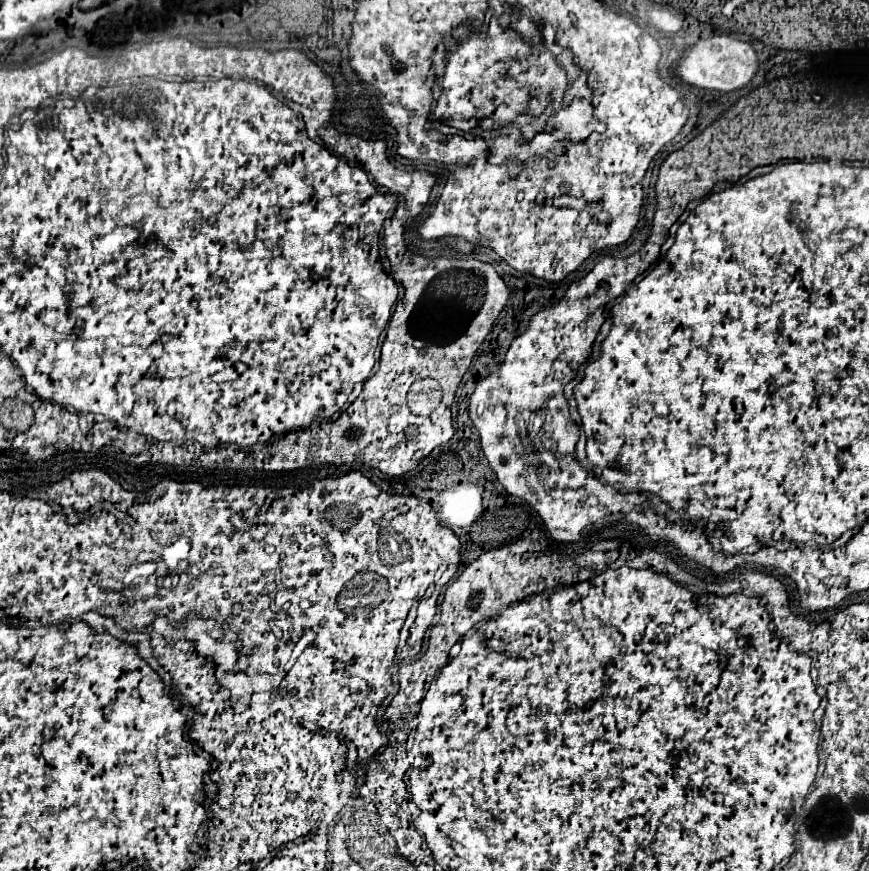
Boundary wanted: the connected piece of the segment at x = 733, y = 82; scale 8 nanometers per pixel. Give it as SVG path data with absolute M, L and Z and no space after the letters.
M714 33L712 38L696 42L690 50L686 50L676 64L676 74L692 86L706 88L706 90L716 90L716 92L732 92L732 90L742 90L744 86L750 84L750 80L758 72L758 56L752 46L740 39L732 38L732 35L724 36L722 33Z

